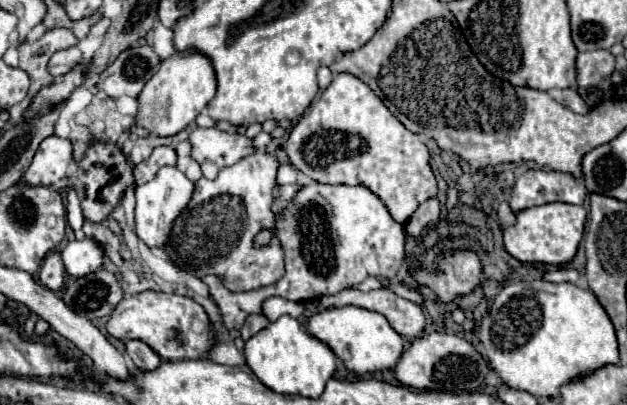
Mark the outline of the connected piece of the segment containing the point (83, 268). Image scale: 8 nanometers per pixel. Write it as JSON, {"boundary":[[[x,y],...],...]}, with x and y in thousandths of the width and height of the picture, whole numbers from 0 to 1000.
{"boundary":[[[134,583],[131,593],[108,598],[108,607],[99,617],[99,642],[102,642],[105,672],[112,681],[128,686],[128,681],[156,672],[166,657],[169,607],[156,602],[144,583]]]}

